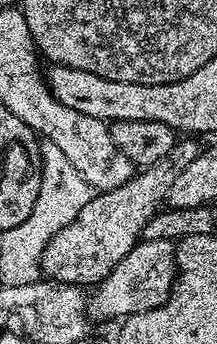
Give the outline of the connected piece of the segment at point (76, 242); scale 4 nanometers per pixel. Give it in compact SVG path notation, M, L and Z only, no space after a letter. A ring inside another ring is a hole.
M192 137L181 138L172 146L170 153L166 153L166 157L162 157L162 161L154 161L154 165L139 168L133 174L132 179L126 181L126 185L118 185L118 189L93 194L90 205L85 205L82 213L78 213L78 217L74 221L70 221L70 225L66 225L66 229L58 229L58 233L54 233L54 237L50 237L50 245L46 245L40 258L43 278L54 283L71 283L81 289L100 284L114 267L134 249L136 243L140 242L143 227L161 210L162 204L167 200L170 185L174 185L178 173L182 173L182 169L186 169L186 165L190 165L190 161L194 161L201 153L201 144L198 145L195 141L197 140Z

